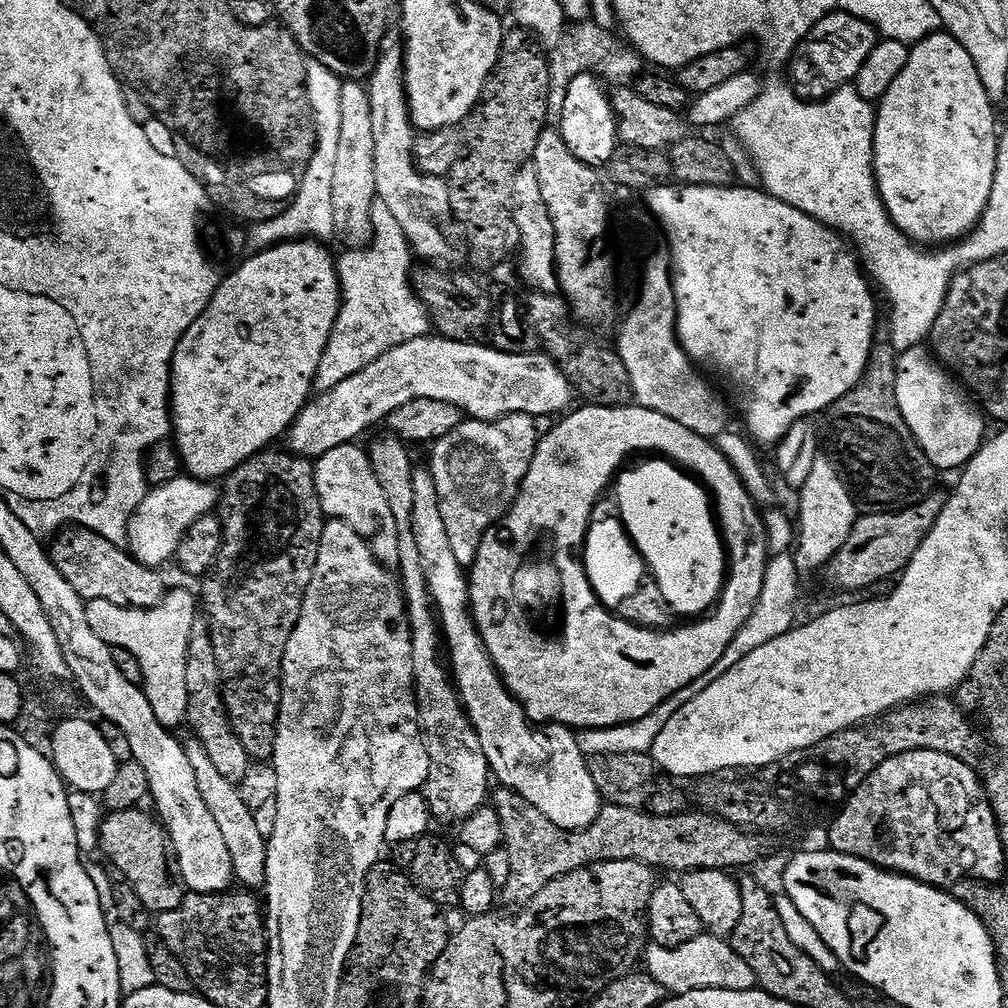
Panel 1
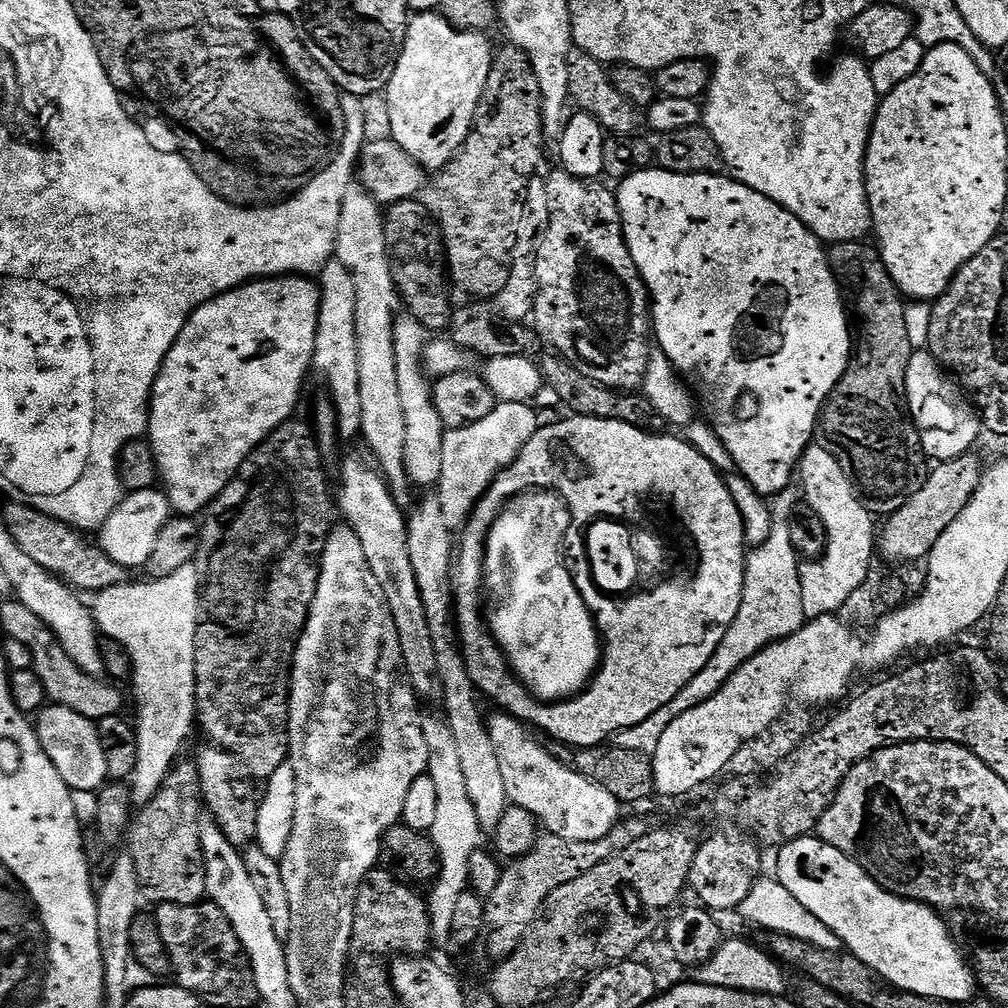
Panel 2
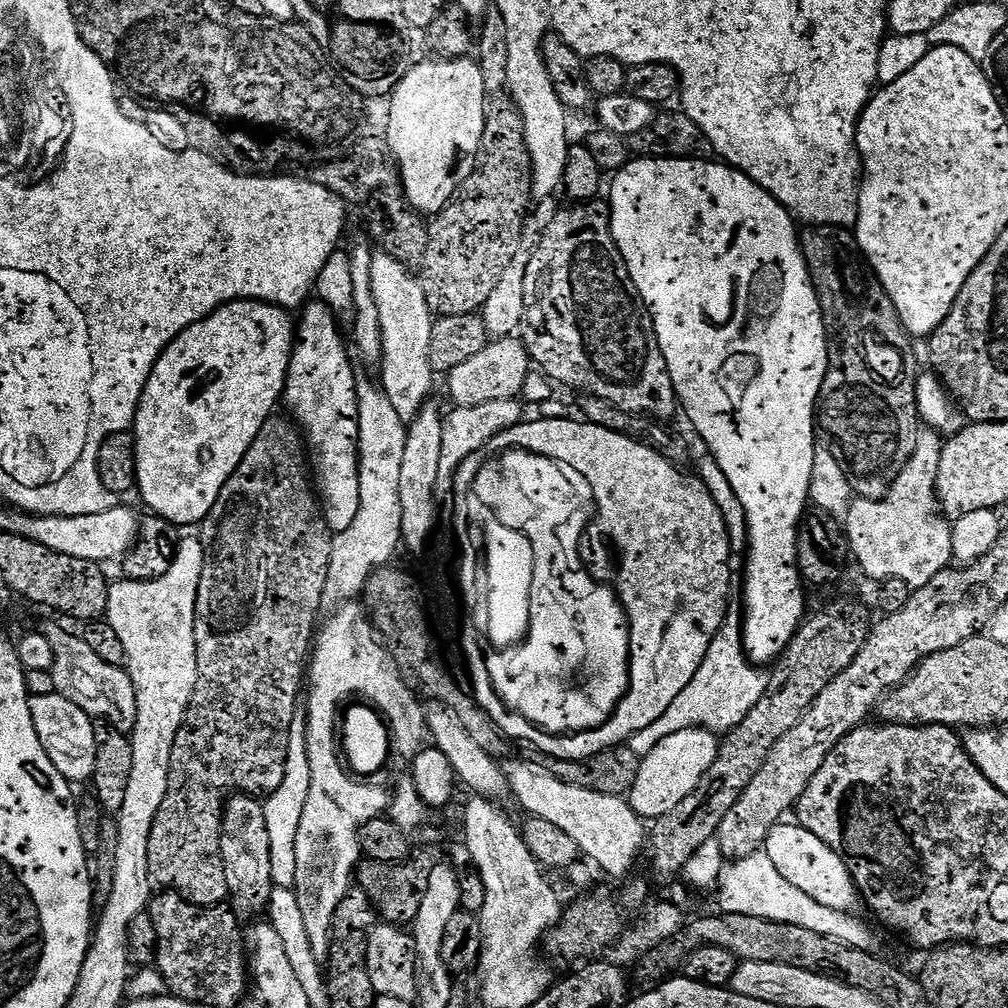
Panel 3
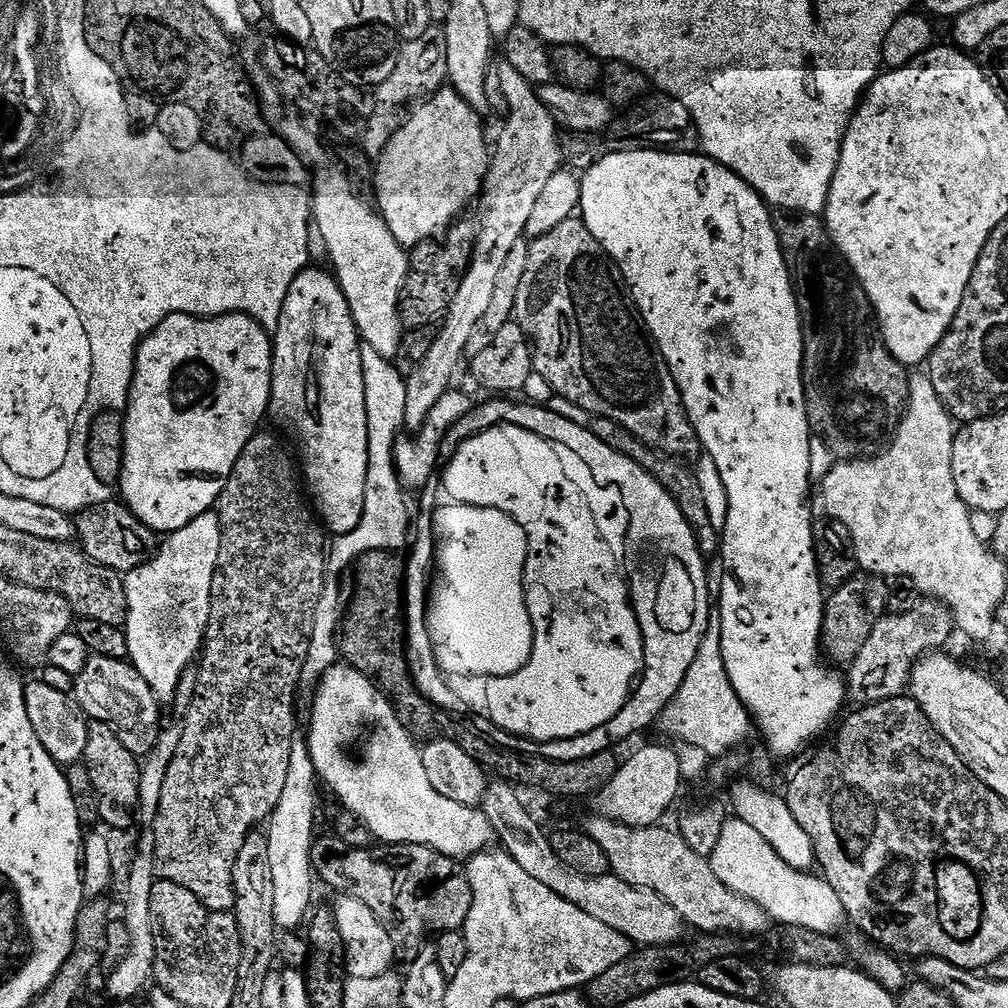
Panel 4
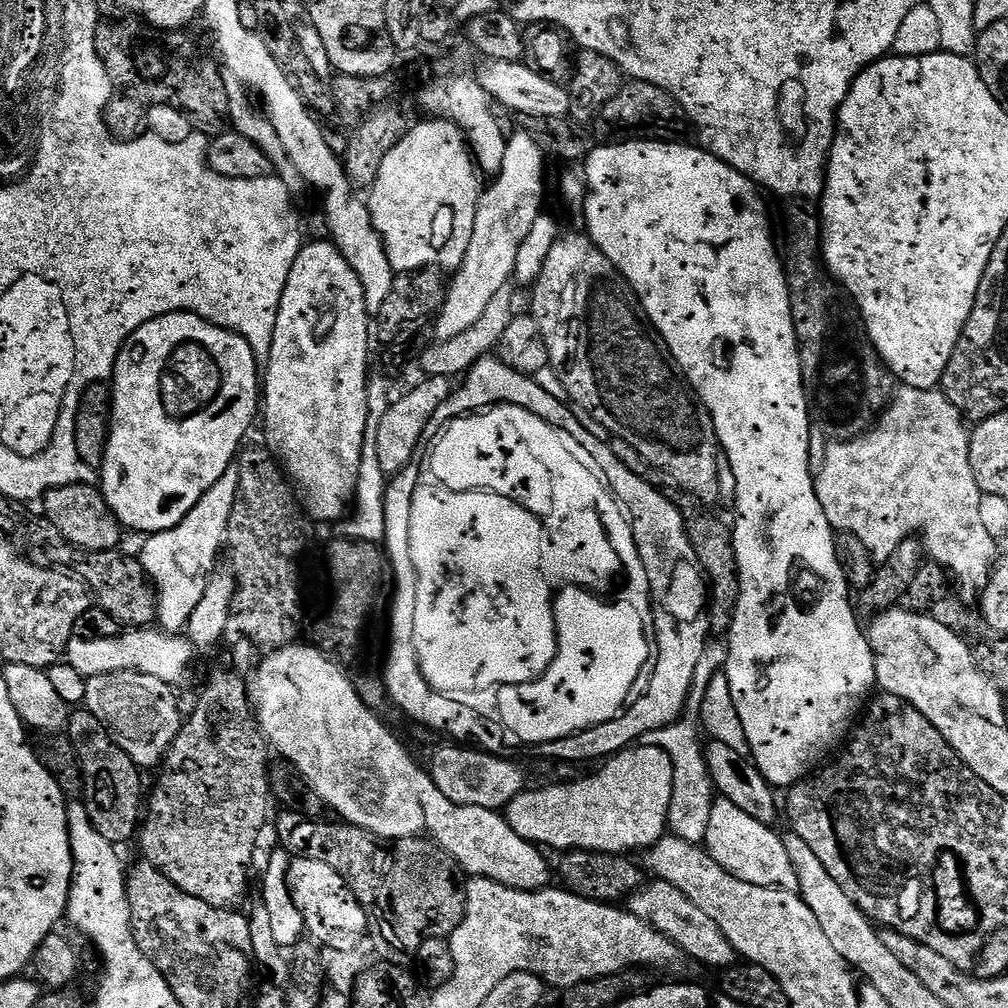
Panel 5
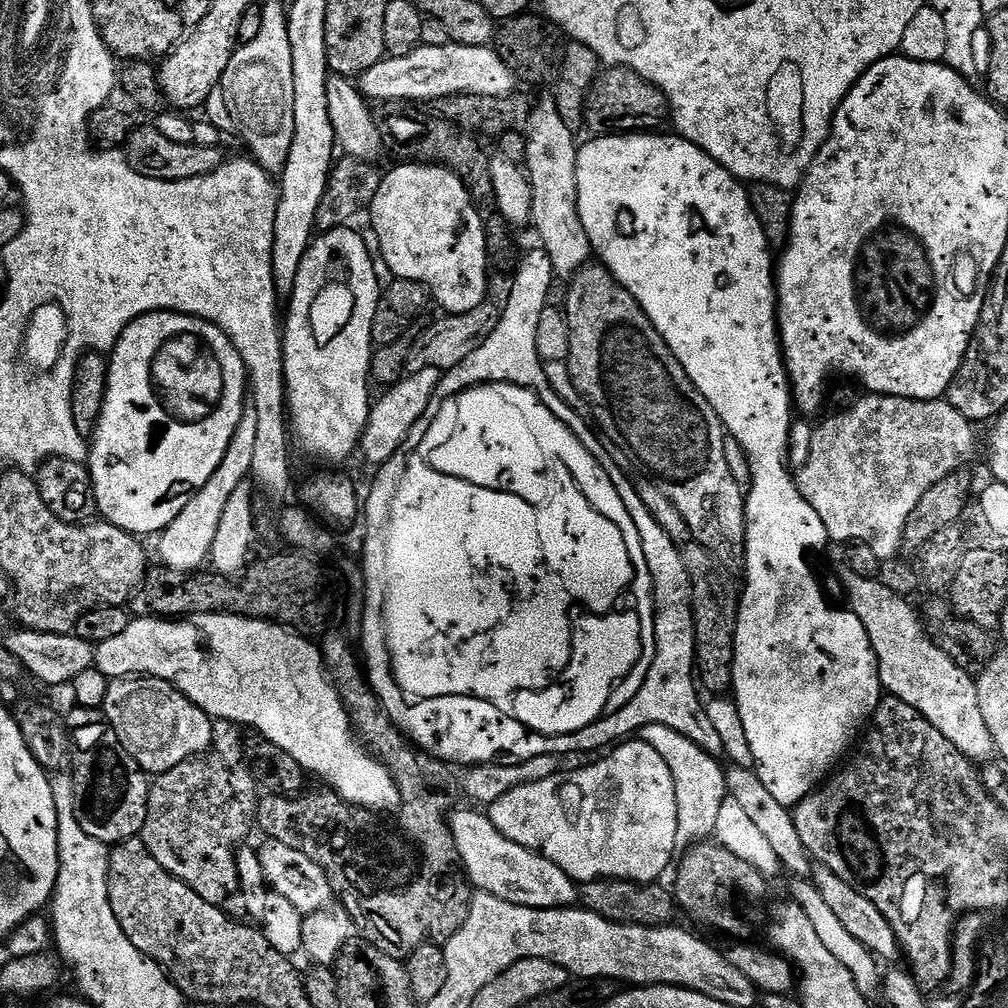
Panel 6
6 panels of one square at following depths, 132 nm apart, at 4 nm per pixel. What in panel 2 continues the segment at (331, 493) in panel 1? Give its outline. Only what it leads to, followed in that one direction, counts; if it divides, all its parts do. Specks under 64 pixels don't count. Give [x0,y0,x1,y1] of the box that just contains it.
[338,460,444,701]

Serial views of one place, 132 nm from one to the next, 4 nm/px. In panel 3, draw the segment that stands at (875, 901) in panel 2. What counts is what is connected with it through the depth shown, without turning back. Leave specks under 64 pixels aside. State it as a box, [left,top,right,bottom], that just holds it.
[766,822,861,913]

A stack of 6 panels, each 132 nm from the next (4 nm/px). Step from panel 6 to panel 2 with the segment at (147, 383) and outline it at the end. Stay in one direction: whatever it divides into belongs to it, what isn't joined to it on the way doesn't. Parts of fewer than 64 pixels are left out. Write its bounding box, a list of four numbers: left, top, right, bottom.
[146,276,320,517]

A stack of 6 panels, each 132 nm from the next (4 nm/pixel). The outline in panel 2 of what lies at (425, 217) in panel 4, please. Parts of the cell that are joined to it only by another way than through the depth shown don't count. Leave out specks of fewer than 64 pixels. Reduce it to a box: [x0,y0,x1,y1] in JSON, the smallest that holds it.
[386,11,494,174]

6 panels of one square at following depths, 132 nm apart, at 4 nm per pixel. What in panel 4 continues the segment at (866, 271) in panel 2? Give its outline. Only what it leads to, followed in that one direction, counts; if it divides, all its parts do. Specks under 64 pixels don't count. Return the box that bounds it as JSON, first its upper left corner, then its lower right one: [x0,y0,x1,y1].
[775,210,910,460]

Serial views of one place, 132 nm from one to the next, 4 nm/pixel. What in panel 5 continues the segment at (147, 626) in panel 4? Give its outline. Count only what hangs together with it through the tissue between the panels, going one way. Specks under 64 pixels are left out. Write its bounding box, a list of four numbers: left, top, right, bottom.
[138,467,240,634]

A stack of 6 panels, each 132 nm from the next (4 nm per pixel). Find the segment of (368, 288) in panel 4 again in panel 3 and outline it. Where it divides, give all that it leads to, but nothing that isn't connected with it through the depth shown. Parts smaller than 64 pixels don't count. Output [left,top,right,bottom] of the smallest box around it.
[370,254,434,422]

